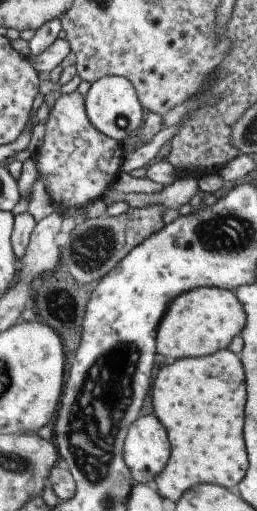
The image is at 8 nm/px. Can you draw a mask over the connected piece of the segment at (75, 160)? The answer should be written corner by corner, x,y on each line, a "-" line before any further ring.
74,90
55,98
44,126
37,168
55,209
85,207
115,182
122,163
123,144
98,132
86,118
83,98

